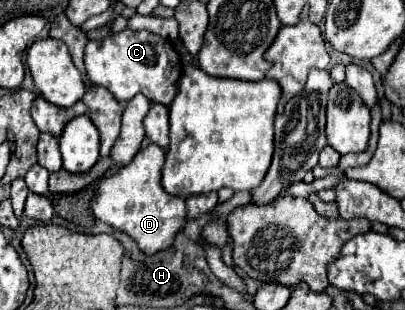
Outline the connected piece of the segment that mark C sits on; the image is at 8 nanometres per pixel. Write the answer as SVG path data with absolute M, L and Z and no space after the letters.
M124 29L120 33L110 33L102 39L88 41L84 49L84 67L92 85L108 89L118 101L130 101L136 93L146 95L152 103L170 105L178 87L178 77L182 73L180 55L176 53L172 41L150 33Z

